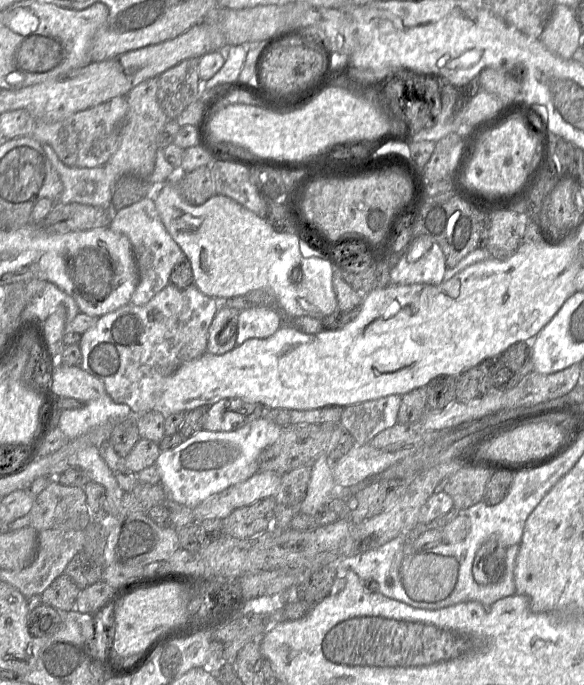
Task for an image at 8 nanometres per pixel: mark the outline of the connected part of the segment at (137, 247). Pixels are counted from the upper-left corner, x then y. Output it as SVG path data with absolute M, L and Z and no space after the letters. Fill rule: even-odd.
M146 196L130 206L117 210L110 222L110 228L130 241L139 274L139 281L130 302L134 305L144 305L170 283L174 267L187 258L165 228L153 196Z

